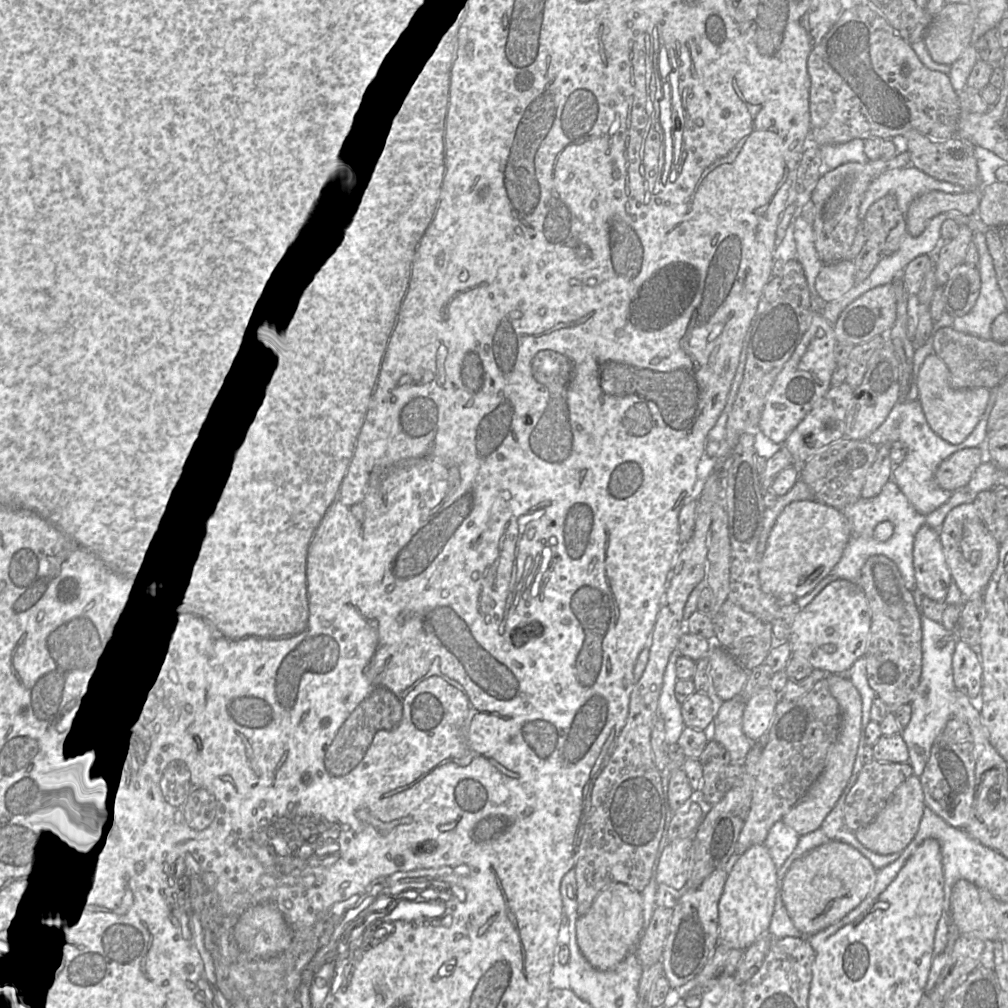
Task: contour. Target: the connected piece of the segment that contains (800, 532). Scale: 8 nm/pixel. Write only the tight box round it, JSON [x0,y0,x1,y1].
[759,500,850,607]

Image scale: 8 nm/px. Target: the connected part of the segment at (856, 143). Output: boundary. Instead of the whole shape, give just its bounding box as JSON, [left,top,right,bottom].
[818,139,870,170]

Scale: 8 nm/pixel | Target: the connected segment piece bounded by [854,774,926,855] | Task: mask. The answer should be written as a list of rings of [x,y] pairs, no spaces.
[[[911,775],[902,782],[874,820],[854,832],[856,839],[867,849],[880,855],[901,853],[915,837],[926,807],[918,776]]]

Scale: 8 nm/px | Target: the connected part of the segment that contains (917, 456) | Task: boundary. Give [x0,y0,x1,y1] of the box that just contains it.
[865,400,988,515]

